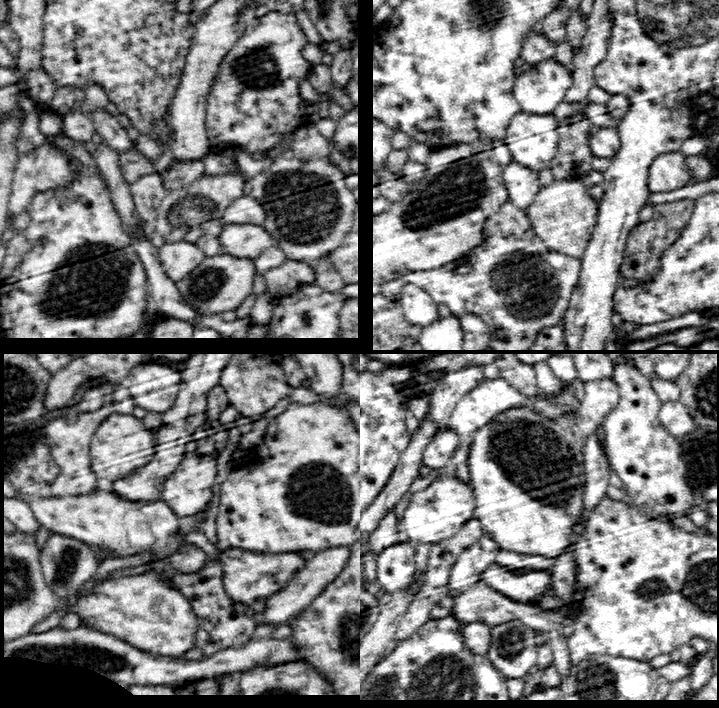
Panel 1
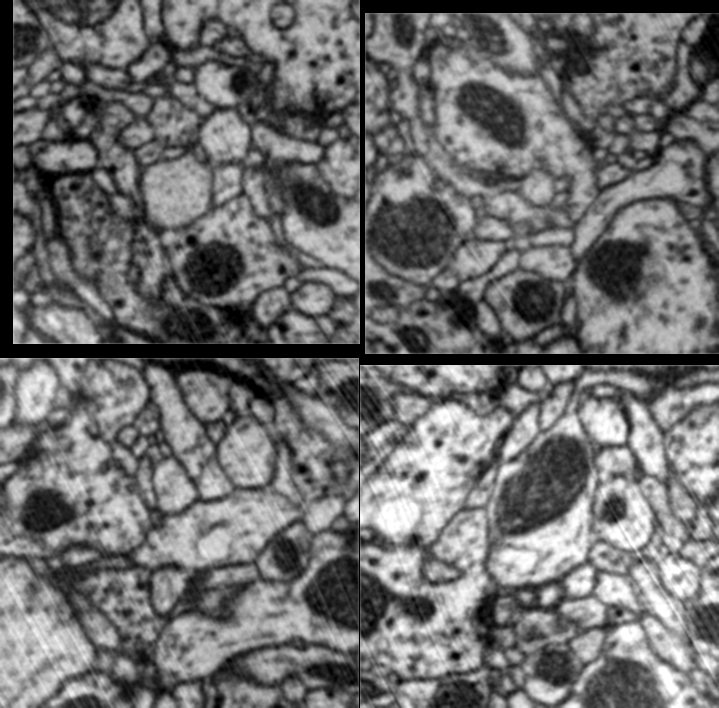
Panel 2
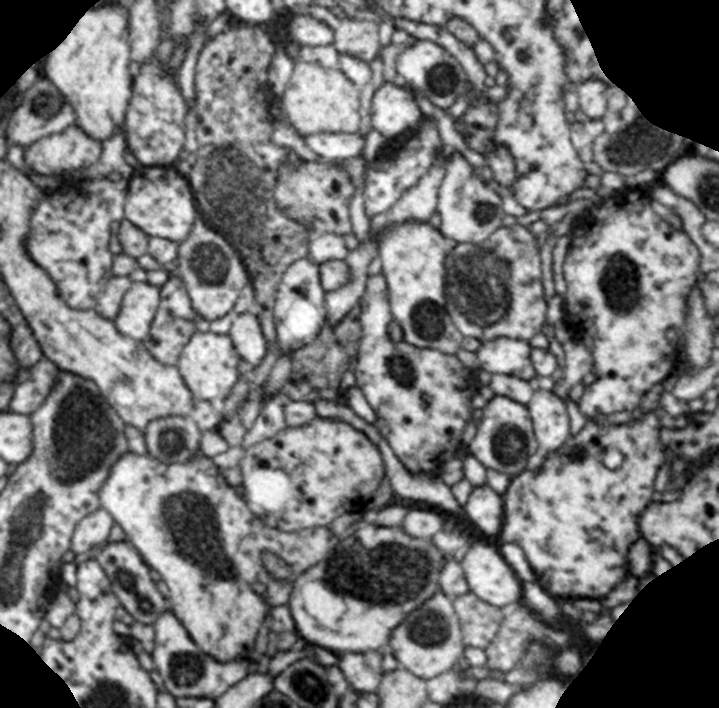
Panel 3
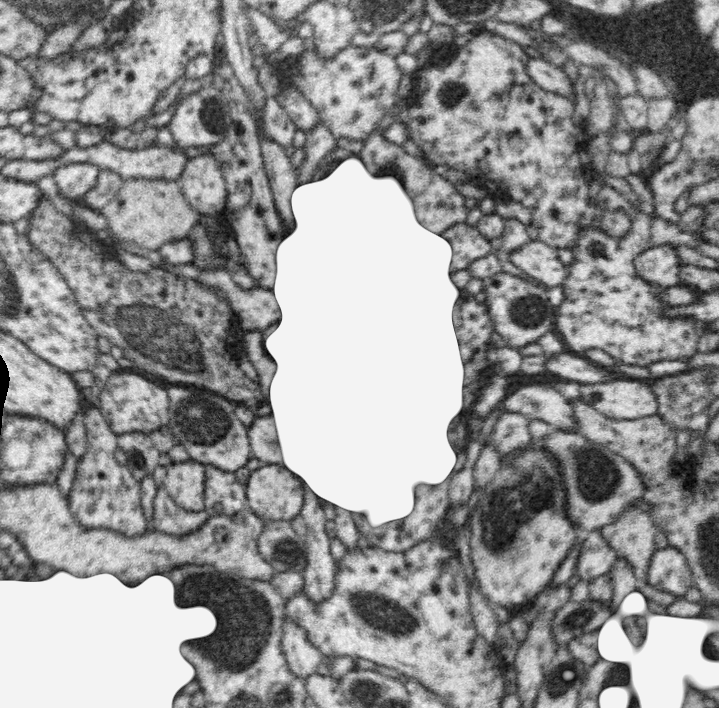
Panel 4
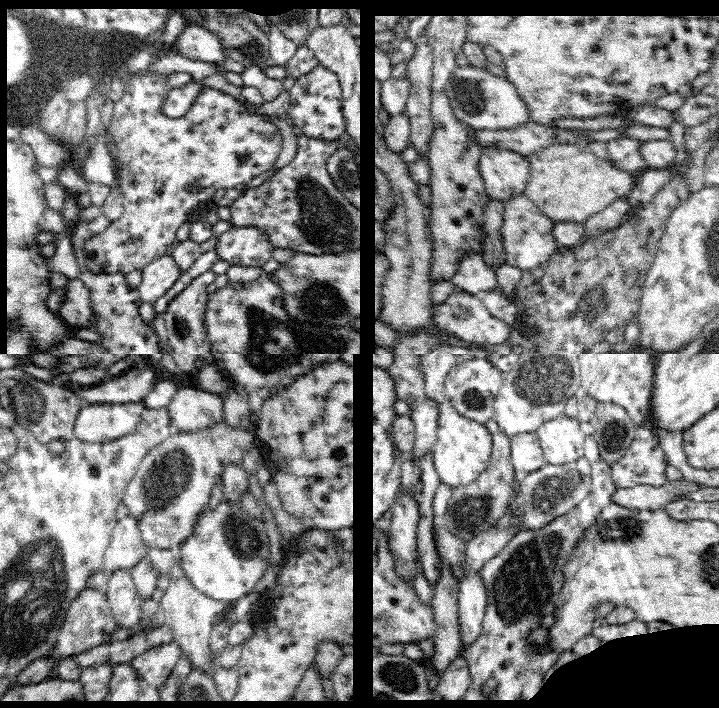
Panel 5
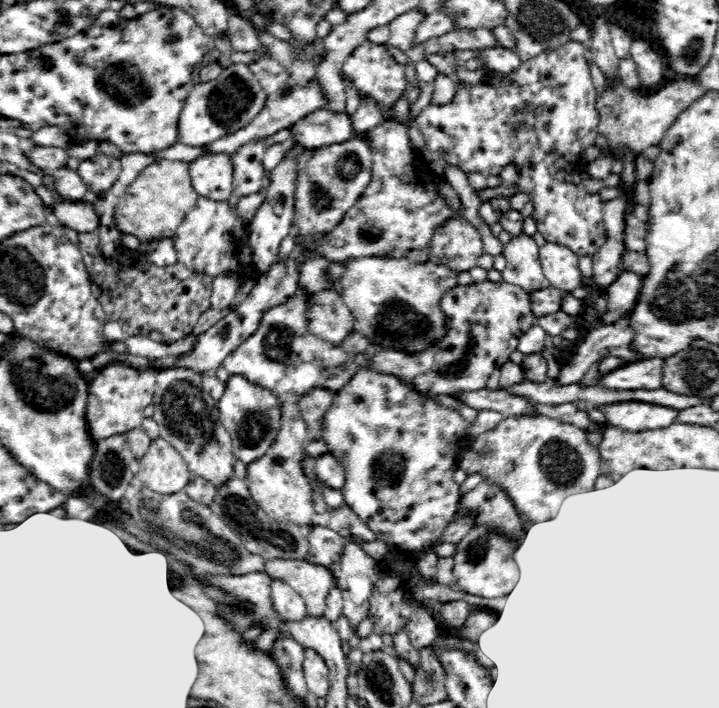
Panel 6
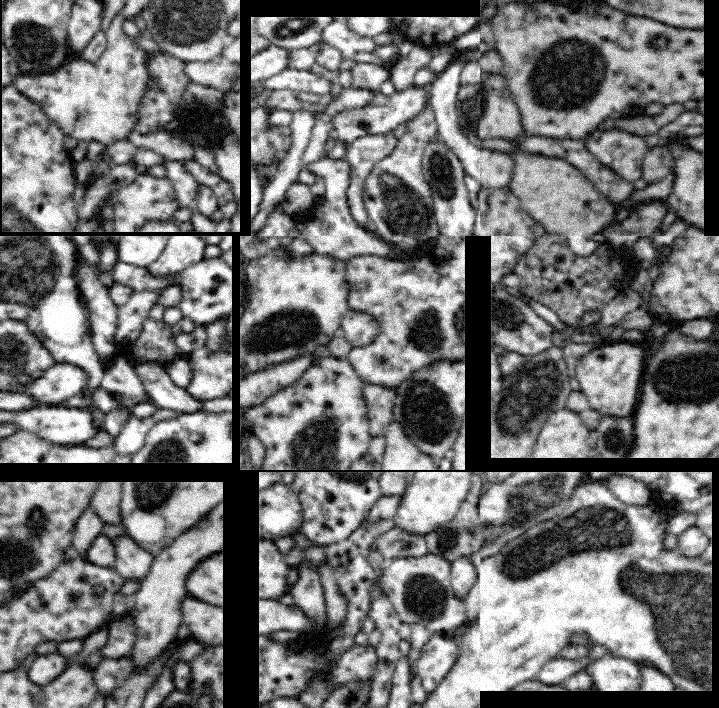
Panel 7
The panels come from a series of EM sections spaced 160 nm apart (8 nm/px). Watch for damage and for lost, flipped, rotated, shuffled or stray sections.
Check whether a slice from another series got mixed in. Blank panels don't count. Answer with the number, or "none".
none

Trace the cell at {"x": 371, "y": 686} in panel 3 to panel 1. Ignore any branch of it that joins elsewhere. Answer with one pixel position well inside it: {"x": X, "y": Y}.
{"x": 524, "y": 588}

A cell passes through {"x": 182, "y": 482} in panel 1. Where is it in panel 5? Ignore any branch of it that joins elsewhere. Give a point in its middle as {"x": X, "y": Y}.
{"x": 562, "y": 440}

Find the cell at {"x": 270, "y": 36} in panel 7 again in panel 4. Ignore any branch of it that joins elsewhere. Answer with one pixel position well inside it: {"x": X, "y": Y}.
{"x": 521, "y": 11}

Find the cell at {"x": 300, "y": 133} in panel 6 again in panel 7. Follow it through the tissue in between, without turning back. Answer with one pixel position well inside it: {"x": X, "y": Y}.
{"x": 362, "y": 154}

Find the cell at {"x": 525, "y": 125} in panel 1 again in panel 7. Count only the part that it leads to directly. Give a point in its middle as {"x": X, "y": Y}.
{"x": 492, "y": 171}

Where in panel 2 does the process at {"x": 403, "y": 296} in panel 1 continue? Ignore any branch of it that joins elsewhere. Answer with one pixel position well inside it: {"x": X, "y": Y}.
{"x": 315, "y": 300}

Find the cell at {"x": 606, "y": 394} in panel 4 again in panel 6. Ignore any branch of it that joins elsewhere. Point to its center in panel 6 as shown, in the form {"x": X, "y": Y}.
{"x": 634, "y": 416}

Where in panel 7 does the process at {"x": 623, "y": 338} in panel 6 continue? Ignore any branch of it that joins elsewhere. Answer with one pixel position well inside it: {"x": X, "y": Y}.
{"x": 164, "y": 395}

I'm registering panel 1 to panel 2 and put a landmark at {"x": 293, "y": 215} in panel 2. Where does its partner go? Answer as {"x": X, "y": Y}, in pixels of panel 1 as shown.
{"x": 453, "y": 226}

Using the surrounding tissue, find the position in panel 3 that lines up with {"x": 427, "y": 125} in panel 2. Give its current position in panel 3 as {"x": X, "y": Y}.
{"x": 568, "y": 234}

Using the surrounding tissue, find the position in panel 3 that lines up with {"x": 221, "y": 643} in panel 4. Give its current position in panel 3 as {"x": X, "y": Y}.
{"x": 62, "y": 449}

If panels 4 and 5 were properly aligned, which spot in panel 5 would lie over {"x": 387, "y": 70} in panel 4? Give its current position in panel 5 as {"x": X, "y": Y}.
{"x": 298, "y": 97}

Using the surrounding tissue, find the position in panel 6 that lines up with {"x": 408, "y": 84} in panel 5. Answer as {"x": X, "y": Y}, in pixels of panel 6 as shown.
{"x": 275, "y": 82}

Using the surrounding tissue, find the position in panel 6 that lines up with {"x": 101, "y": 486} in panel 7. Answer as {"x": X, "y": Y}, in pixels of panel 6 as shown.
{"x": 603, "y": 462}

